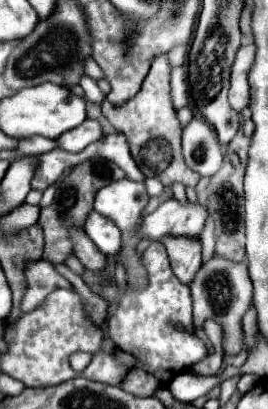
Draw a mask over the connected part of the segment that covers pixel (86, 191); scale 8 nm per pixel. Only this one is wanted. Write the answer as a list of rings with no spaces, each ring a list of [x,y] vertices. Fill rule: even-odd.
[[[93,159],[93,161],[85,161],[85,163],[77,165],[65,177],[65,181],[59,183],[59,191],[55,195],[55,201],[47,209],[41,209],[41,217],[39,217],[39,223],[41,223],[43,233],[45,233],[43,259],[57,265],[57,263],[65,263],[73,255],[73,241],[69,241],[69,229],[73,229],[73,227],[83,229],[87,215],[93,211],[95,193],[101,187],[105,187],[113,181],[119,181],[123,177],[125,177],[125,173],[115,163],[105,161],[105,159]]]

